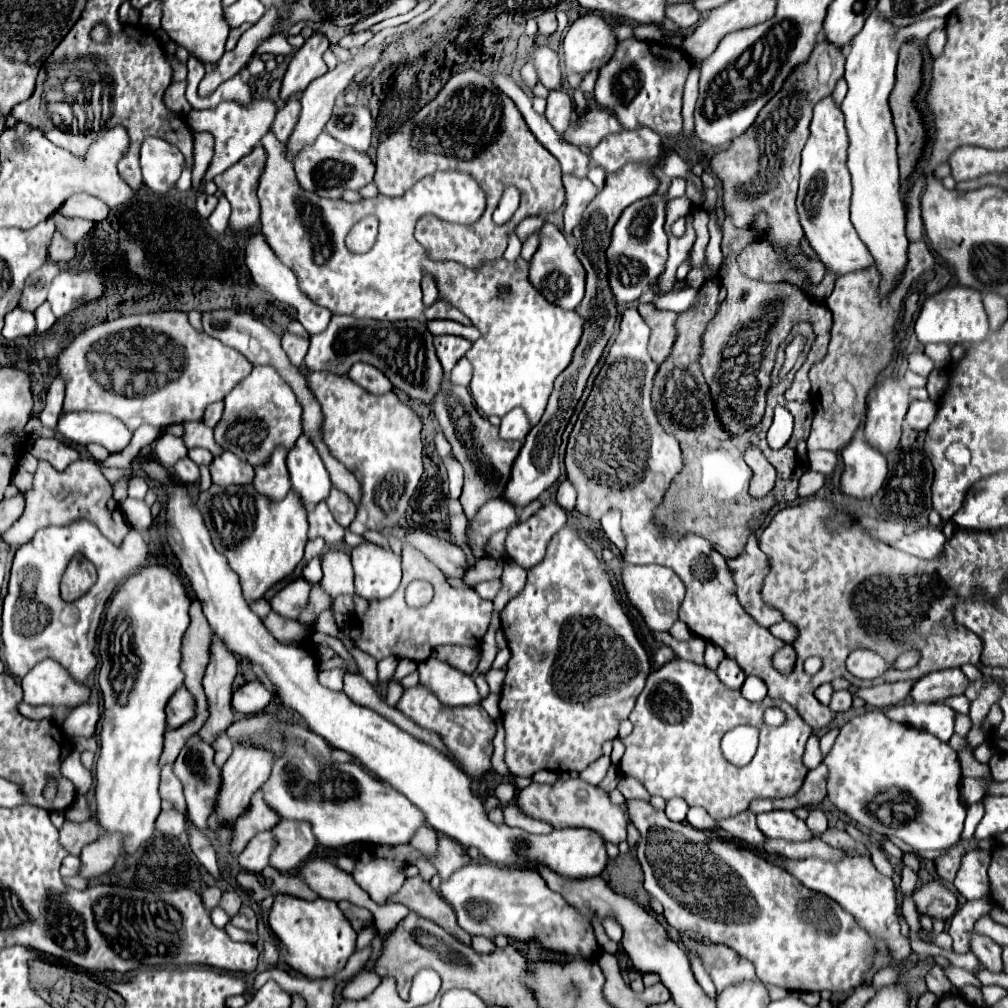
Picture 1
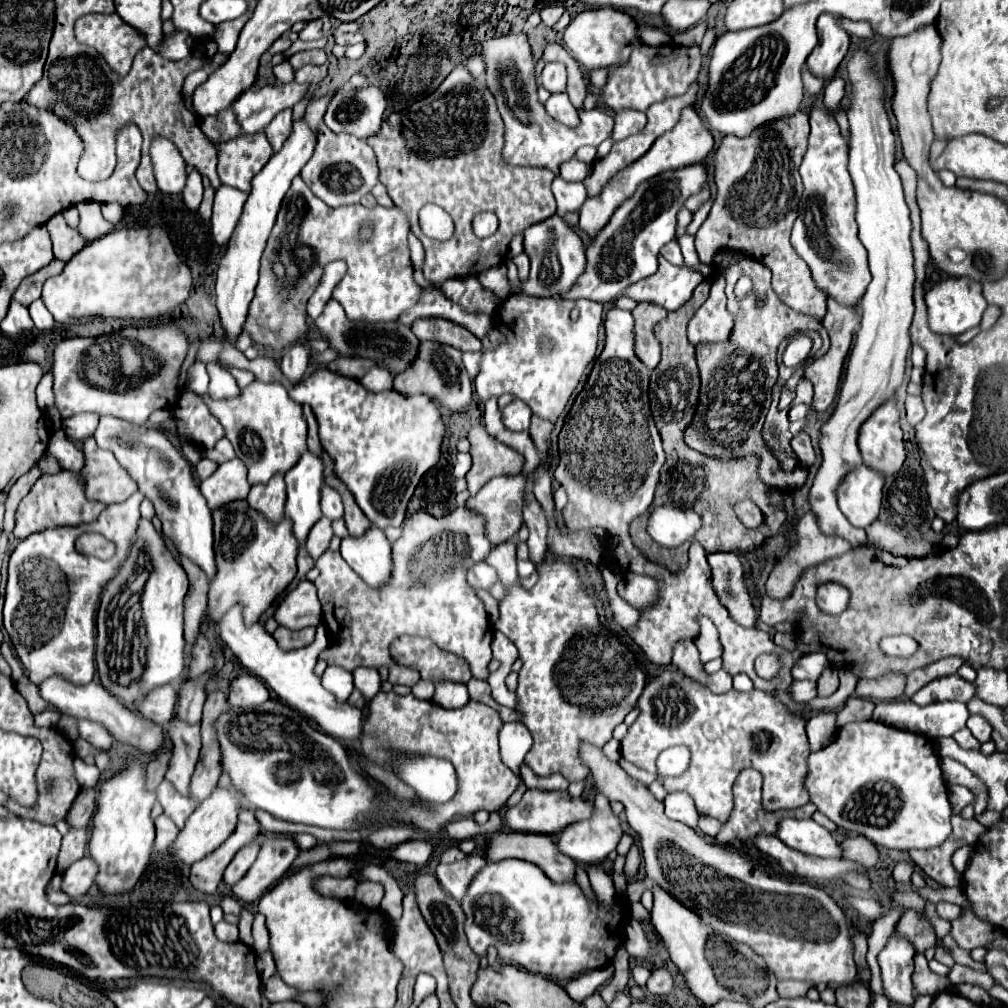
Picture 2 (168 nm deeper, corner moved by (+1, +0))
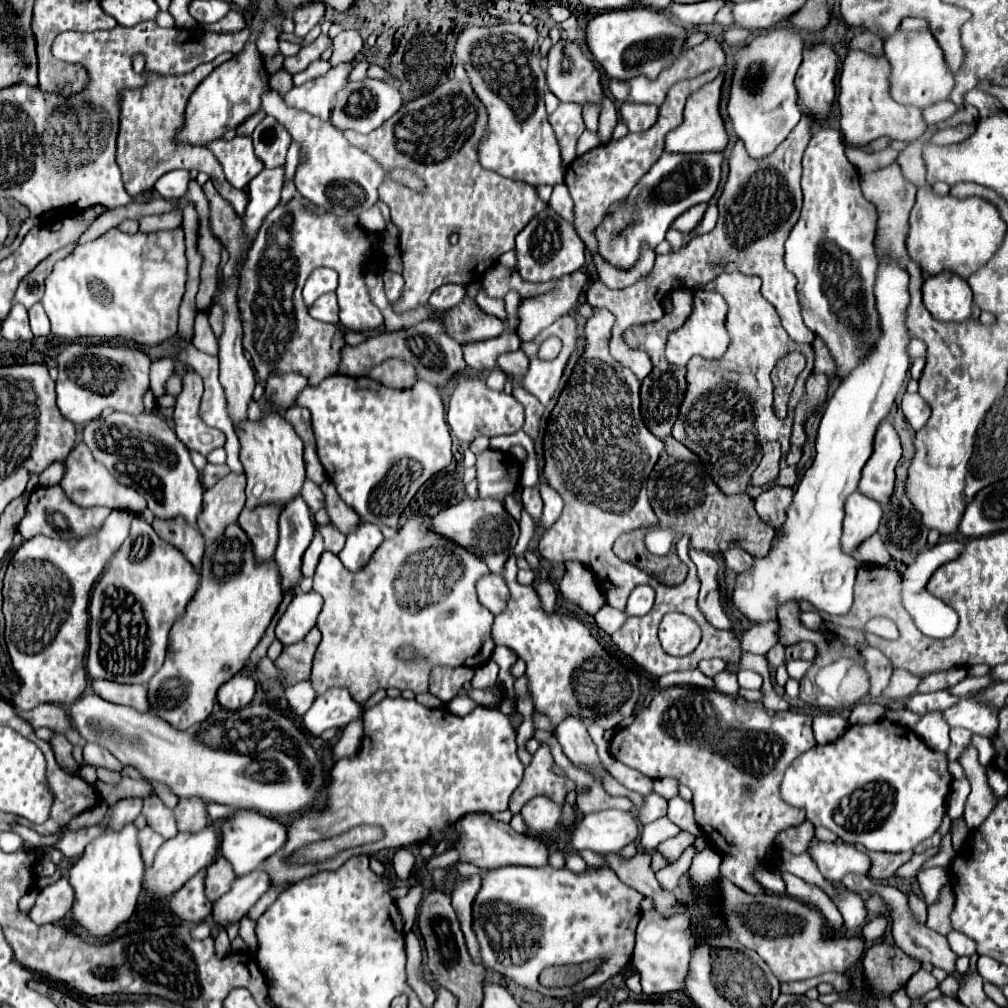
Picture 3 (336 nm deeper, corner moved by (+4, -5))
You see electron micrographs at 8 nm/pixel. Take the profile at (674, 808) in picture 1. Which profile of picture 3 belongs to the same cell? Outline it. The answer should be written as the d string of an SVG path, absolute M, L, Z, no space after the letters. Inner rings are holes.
M672 797L668 801L668 819L676 823L680 829L692 833L694 837L702 837L702 831L694 819L694 807L682 797Z

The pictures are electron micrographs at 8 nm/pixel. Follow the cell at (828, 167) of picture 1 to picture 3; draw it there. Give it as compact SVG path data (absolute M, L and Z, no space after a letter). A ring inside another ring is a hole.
M822 127L804 153L804 207L786 241L786 267L798 279L802 317L834 353L838 375L844 377L876 337L872 285L876 281L876 207L864 199L856 167L846 159L842 133Z

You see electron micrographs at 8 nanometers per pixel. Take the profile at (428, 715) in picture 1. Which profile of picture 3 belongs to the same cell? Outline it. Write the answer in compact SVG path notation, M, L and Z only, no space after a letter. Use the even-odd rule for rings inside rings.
M384 697L378 705L364 711L364 739L362 749L352 757L340 759L332 769L332 789L328 789L328 807L320 811L308 813L308 817L300 817L288 827L288 845L270 857L264 863L268 875L272 877L272 885L296 883L304 877L310 877L318 871L338 869L352 855L370 855L376 851L394 851L408 845L436 843L440 835L462 819L468 813L498 813L508 809L508 801L520 785L524 767L516 755L516 733L510 725L510 719L498 709L476 707L472 713L464 717L456 717L446 709L428 709L420 705L416 699L406 701L402 697ZM358 825L378 825L384 831L384 839L346 849L330 859L316 863L288 863L288 859L302 847L344 835L352 827Z

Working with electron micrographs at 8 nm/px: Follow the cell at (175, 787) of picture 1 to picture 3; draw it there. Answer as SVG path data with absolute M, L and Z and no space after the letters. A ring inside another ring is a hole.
M156 795L146 797L142 813L146 815L148 825L150 825L152 829L156 829L156 833L160 833L162 837L170 839L170 837L174 837L174 835L178 833L178 825L176 825L174 811L168 809Z

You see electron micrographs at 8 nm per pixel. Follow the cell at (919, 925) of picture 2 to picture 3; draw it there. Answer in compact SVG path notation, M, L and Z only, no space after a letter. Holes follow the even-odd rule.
M876 943L864 955L864 971L868 983L884 993L894 993L920 969L920 961L890 943Z

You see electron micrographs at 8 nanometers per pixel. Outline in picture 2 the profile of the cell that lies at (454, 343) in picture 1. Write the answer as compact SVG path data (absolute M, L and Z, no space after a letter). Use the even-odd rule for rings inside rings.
M427 318L427 320L415 320L411 324L411 330L417 338L423 340L437 340L441 344L455 346L461 352L479 352L481 340L475 338L467 328L461 324L451 324L451 320L439 320L439 318Z

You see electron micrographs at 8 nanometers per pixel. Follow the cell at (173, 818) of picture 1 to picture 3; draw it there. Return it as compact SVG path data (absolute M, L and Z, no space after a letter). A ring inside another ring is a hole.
M150 827L140 829L140 849L142 849L142 857L144 857L144 865L146 865L146 867L152 865L154 855L156 855L156 851L160 849L160 845L162 845L164 841L166 841L166 839L160 837L154 829L150 829Z

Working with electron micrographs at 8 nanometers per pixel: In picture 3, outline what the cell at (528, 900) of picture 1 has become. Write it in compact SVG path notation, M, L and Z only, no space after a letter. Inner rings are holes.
M498 867L486 871L482 887L472 905L472 929L480 945L480 959L484 967L498 971L512 979L516 985L540 991L548 997L574 997L582 991L600 987L614 977L632 957L634 933L640 921L640 901L644 897L636 889L624 885L610 867L588 867L588 873L572 873L568 869L536 869L536 867ZM600 959L606 965L606 973L592 973L588 979L562 989L546 989L538 983L542 969L552 965L572 965Z

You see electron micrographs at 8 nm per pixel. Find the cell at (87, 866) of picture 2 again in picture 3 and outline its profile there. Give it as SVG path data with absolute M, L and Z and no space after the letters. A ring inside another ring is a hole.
M62 877L60 881L48 885L46 889L42 889L38 893L36 905L28 915L34 917L32 921L36 921L40 925L56 923L72 909L72 903L74 903L74 889L72 889L70 881L66 877Z

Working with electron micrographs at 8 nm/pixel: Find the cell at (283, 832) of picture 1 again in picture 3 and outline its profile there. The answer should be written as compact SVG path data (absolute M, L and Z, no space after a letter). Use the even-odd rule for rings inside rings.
M256 869L232 883L232 889L214 903L212 917L218 925L238 923L248 915L250 907L268 891L270 877L264 869Z

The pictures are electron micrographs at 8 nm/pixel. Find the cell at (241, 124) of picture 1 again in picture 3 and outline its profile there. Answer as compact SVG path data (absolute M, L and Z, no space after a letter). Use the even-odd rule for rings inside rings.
M348 65L332 67L324 77L308 81L300 87L292 87L282 99L288 107L298 111L308 111L310 115L320 117L322 121L328 121L332 113L332 101L334 95L346 85L348 79Z

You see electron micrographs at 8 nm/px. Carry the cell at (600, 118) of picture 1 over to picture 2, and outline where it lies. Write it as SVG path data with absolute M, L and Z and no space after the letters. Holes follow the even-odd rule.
M511 32L499 38L485 40L481 44L481 56L485 62L487 88L495 96L499 114L505 122L505 144L501 154L507 164L547 168L555 176L559 176L559 166L571 160L577 148L585 144L597 148L605 138L611 136L611 128L615 122L603 110L585 110L581 126L577 128L563 126L547 114L545 106L537 100L535 60L531 44L527 40L527 32Z

